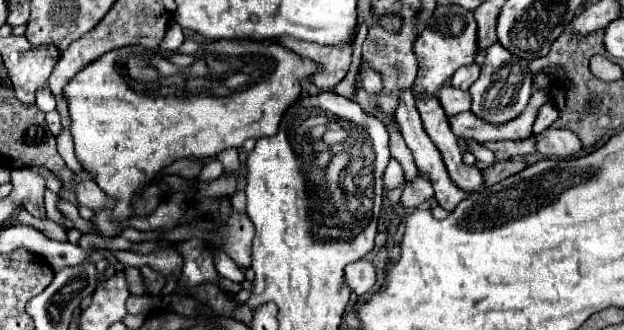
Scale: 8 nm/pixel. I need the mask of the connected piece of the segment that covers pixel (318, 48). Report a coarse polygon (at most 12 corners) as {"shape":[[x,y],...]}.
{"shape":[[268,40],[316,62],[310,80],[320,90],[336,86],[350,68],[344,48],[294,40]]}

